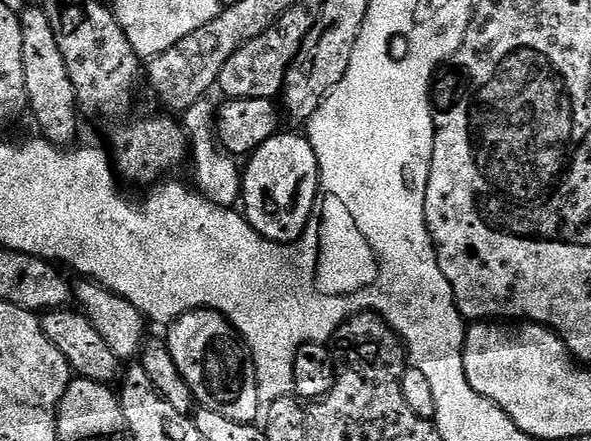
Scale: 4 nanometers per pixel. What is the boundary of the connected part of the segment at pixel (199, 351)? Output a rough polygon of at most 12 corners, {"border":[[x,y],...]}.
{"border":[[193,309],[168,329],[200,408],[262,416],[253,355],[226,314]]}

